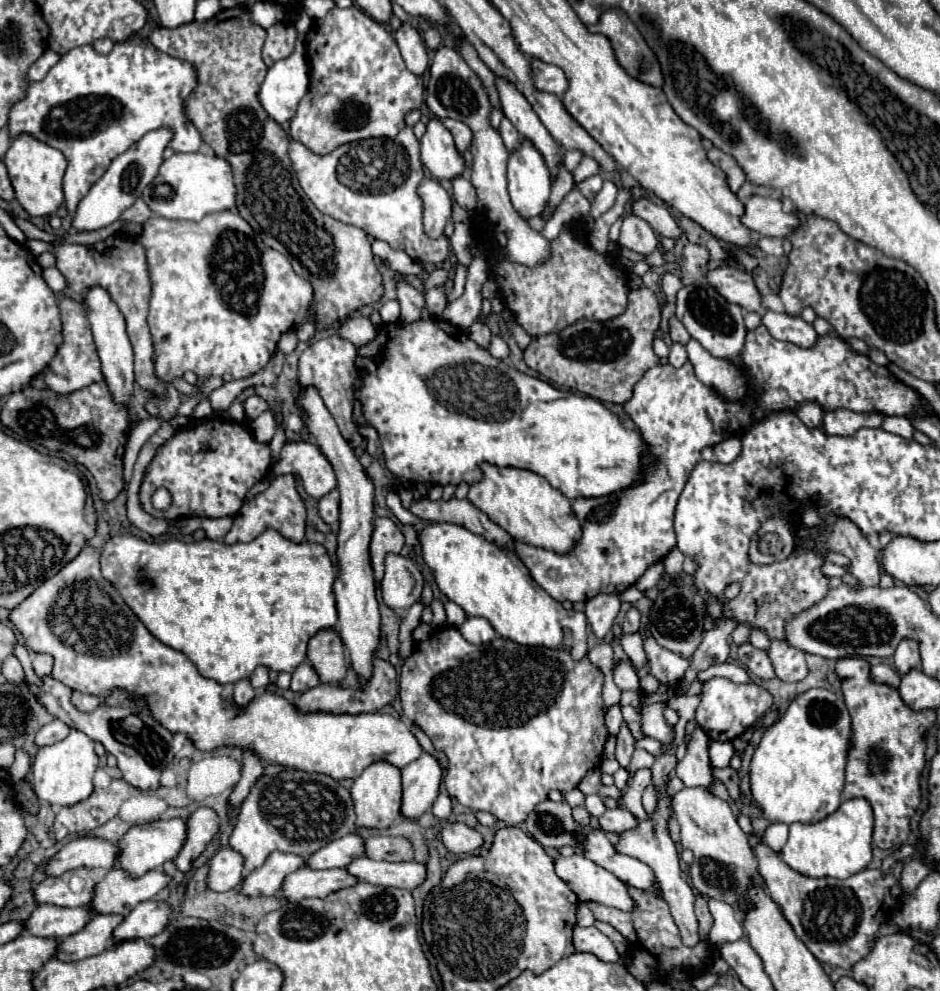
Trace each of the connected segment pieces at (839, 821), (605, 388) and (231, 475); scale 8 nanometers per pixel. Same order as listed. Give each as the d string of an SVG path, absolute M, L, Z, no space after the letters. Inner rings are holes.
M864 798L844 800L834 814L826 816L824 820L820 820L816 824L800 824L800 822L792 824L790 826L790 838L784 844L780 856L790 868L794 868L796 872L810 876L810 878L824 878L824 876L848 878L848 876L864 870L872 860L872 826L874 826L872 808Z
M644 286L628 294L626 312L614 320L576 320L558 332L534 336L530 346L524 350L524 362L528 368L540 372L548 382L588 394L602 402L624 404L632 398L632 388L646 370L660 364L660 358L652 350L658 324L660 302L654 290Z
M220 416L190 420L156 450L140 486L140 504L144 512L156 518L236 516L246 492L268 476L270 466L270 446L256 442L246 424ZM156 488L166 488L172 494L172 504L166 512L152 506L150 498Z

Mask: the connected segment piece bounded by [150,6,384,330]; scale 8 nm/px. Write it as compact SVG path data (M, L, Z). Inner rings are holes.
M236 6L236 8L230 8L230 10L222 10L216 18L212 18L212 20L208 20L208 22L202 22L202 24L200 24L200 22L188 22L188 24L182 24L182 26L178 26L178 28L162 28L162 26L158 26L158 28L154 28L154 32L150 34L150 42L152 42L154 48L158 48L160 52L164 52L164 54L168 54L168 56L172 56L172 58L186 60L186 62L190 62L190 64L194 66L198 84L196 84L196 88L192 90L192 94L184 100L186 118L188 118L188 122L192 122L192 124L198 128L198 132L202 134L204 144L210 146L216 156L222 156L222 158L232 166L234 184L236 184L236 210L238 210L238 214L254 228L254 232L258 232L258 236L264 240L266 246L270 246L270 248L274 248L274 250L282 252L282 254L290 260L294 272L300 274L300 276L304 276L304 278L314 286L314 322L316 322L318 330L326 330L330 324L334 324L334 322L346 318L350 312L358 310L360 306L376 304L376 302L380 300L380 296L382 296L382 290L384 290L384 288L382 288L382 276L380 276L380 272L378 272L378 268L376 268L376 264L374 264L372 250L370 250L370 240L368 240L366 232L362 232L362 230L356 228L356 226L342 224L342 222L334 220L334 218L328 216L328 214L322 214L314 204L310 204L310 198L302 192L302 188L300 188L300 184L298 184L298 180L296 180L296 176L294 176L292 162L290 162L290 158L288 158L288 134L282 130L280 124L276 124L274 120L268 118L268 114L262 110L262 106L260 106L260 102L258 102L258 96L256 96L256 94L258 94L258 88L260 88L260 84L262 84L262 80L264 80L264 76L266 76L266 70L268 70L266 64L262 62L262 46L264 46L264 40L266 40L266 30L260 28L260 26L256 26L256 24L252 22L248 10L242 8L242 6Z

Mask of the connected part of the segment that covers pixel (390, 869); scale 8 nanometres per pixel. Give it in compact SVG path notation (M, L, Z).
M356 858L348 872L356 878L376 884L376 886L394 886L404 890L414 890L426 880L426 864L420 862L376 862L370 858Z

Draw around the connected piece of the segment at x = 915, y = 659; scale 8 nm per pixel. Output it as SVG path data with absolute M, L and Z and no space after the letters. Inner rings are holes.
M902 640L896 648L894 654L894 666L900 674L906 674L908 670L920 666L920 650L918 650L918 642L916 640Z

